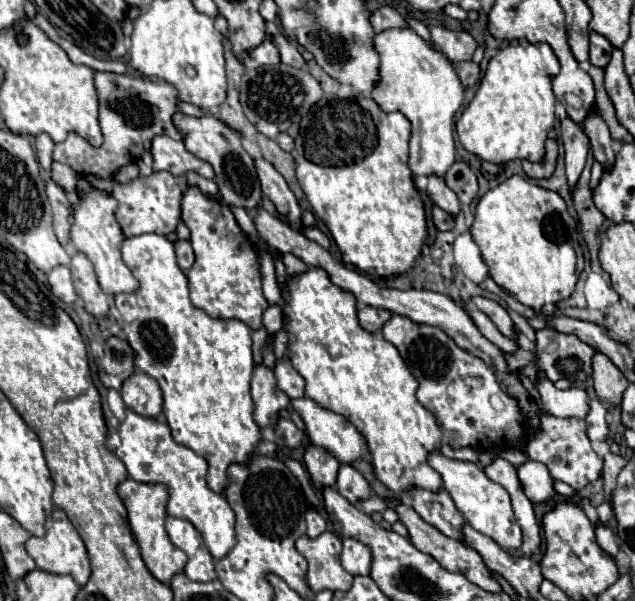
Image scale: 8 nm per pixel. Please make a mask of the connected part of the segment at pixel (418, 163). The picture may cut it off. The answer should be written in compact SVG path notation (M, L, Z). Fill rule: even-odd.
M411 28L403 30L385 30L375 36L375 50L381 56L381 82L373 90L373 100L385 110L385 112L401 112L409 118L413 124L411 130L411 142L409 142L409 170L413 178L419 176L445 176L449 166L455 162L455 142L453 142L453 116L463 104L463 86L459 82L459 76L455 74L453 64L435 48L429 48L421 36L417 36Z

